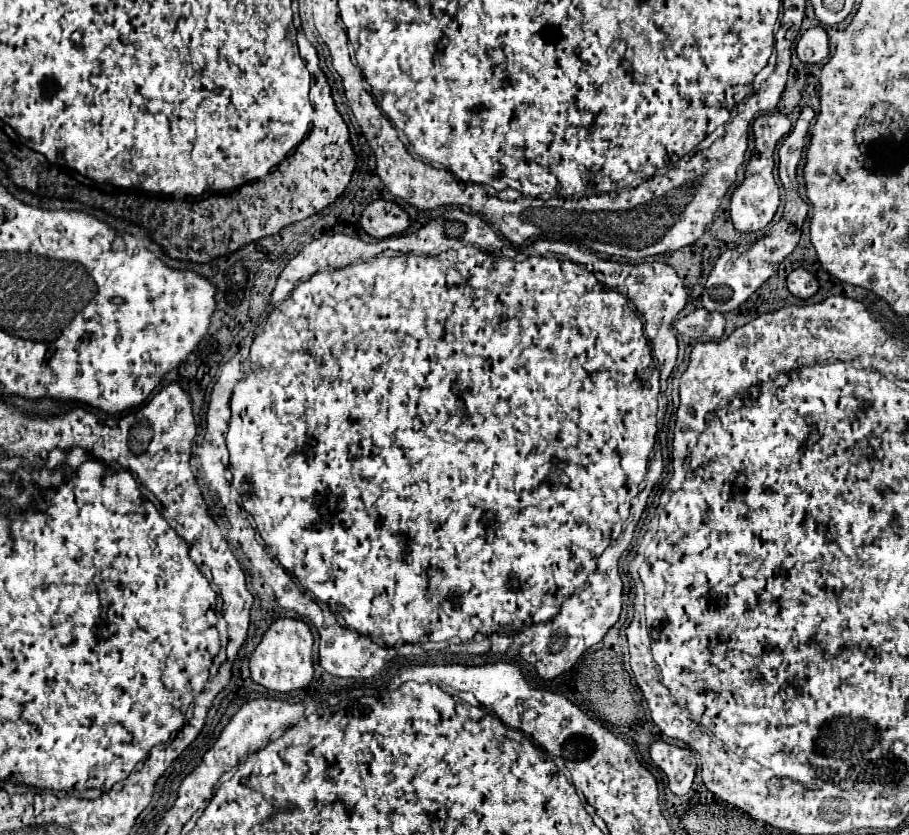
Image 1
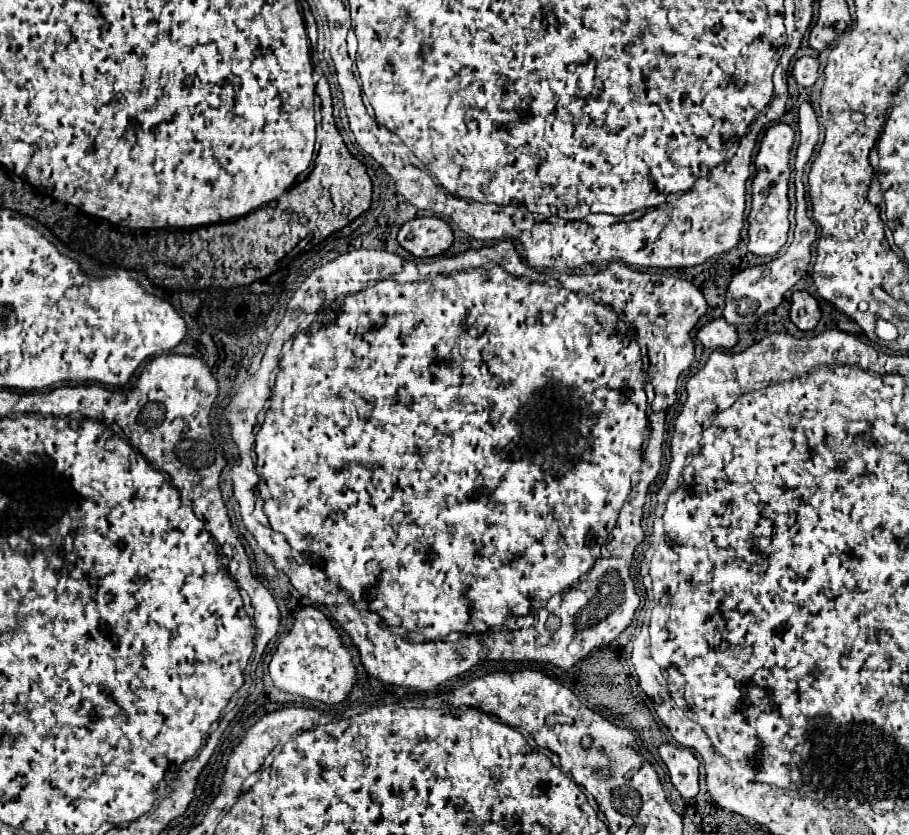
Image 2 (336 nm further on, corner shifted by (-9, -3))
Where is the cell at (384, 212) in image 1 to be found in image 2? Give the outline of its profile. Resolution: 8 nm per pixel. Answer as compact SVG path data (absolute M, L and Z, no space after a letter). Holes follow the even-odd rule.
M436 216L408 220L398 232L400 246L418 258L428 258L444 252L452 240L454 236L450 226Z

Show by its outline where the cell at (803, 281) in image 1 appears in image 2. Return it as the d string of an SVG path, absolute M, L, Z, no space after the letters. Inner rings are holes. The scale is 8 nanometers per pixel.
M794 292L792 294L792 308L790 308L790 320L800 330L812 330L820 320L820 304L814 296L808 292Z

